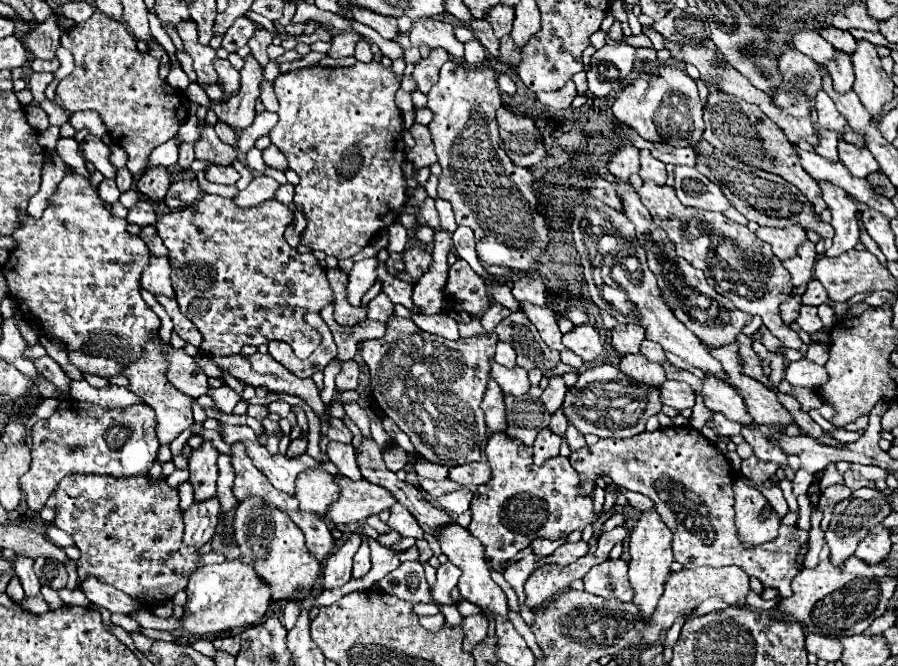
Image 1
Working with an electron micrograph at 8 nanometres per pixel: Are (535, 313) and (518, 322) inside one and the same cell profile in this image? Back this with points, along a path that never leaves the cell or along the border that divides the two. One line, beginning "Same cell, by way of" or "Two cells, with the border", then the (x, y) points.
Two cells, with the border (522, 309), (530, 319), (530, 322), (538, 329), (542, 340), (550, 348), (560, 351)

